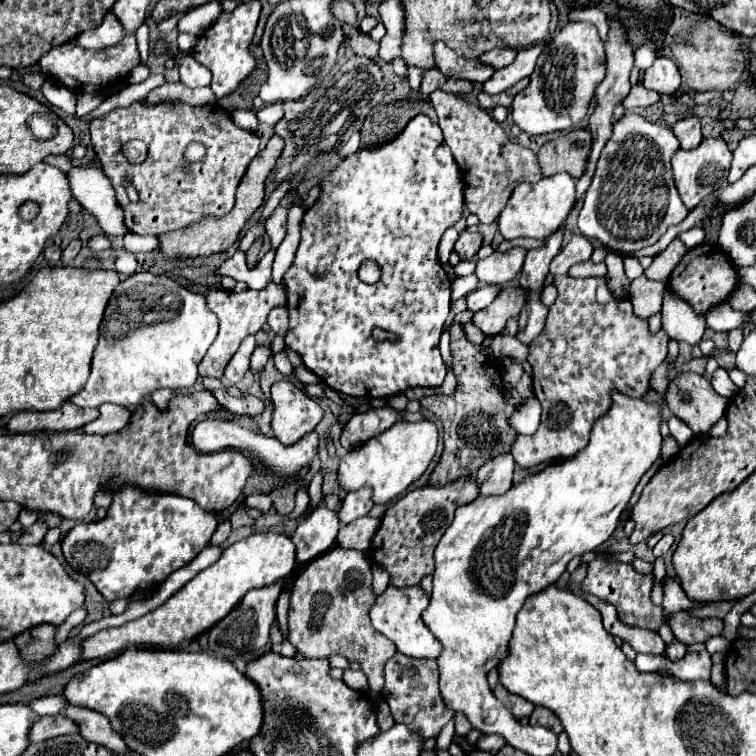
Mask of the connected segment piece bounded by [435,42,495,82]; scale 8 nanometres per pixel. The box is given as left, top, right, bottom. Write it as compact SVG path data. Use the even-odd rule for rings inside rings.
M435 42L435 62L443 74L471 82L485 82L495 72L493 68L489 68L489 64L483 64L477 58L457 56L445 42Z

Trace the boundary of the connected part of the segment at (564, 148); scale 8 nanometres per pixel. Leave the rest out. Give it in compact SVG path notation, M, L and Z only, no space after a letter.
M581 128L573 130L557 140L541 146L537 152L543 176L553 176L557 172L567 172L571 178L579 178L585 172L587 156L591 150L591 132Z

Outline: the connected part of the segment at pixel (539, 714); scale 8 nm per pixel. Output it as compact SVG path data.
M535 706L535 710L533 710L533 714L531 714L529 720L531 720L531 724L549 728L549 730L555 732L555 734L561 734L561 732L563 732L563 726L561 726L561 722L557 720L557 716L555 716L551 710L543 708L543 706Z

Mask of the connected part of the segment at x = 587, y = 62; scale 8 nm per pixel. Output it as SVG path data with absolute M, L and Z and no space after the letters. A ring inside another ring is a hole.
M589 22L565 24L553 40L545 46L537 60L537 68L531 74L531 84L519 92L511 106L513 122L527 134L547 134L565 130L581 122L587 114L595 88L605 78L605 48L597 34L597 28Z

